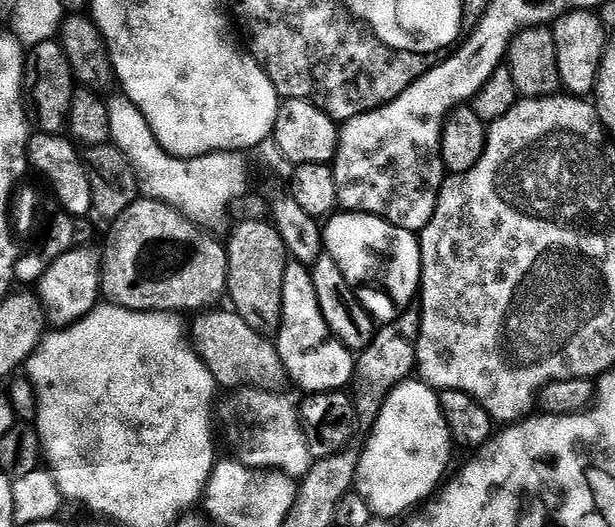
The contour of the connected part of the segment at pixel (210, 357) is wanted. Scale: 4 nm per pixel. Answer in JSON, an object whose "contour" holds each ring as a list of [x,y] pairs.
{"contour":[[[219,309],[204,312],[204,316],[196,321],[193,339],[199,346],[203,363],[213,373],[216,384],[220,388],[229,388],[229,391],[242,388],[262,389],[266,392],[284,390],[289,376],[276,344],[260,330],[246,325],[240,312],[215,310]]]}

